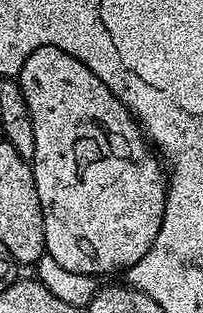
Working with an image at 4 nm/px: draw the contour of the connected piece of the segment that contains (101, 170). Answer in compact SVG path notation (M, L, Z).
M44 46L35 50L24 62L16 79L24 90L24 98L30 107L32 131L36 134L36 150L32 167L36 194L40 198L40 206L44 214L44 238L48 255L56 258L56 262L60 262L64 270L95 278L106 276L109 272L121 273L136 262L140 262L140 258L148 254L152 242L156 242L156 234L160 234L160 226L166 213L168 176L164 171L163 161L156 155L155 149L147 140L145 132L142 131L134 115L126 109L124 102L120 102L120 98L116 98L116 94L112 94L112 90L108 90L108 86L104 86L104 82L100 82L100 78L96 78L96 74L92 74L92 70L88 70L88 66L84 66L84 62L72 58L72 54L64 54L64 50L56 50L56 46Z

